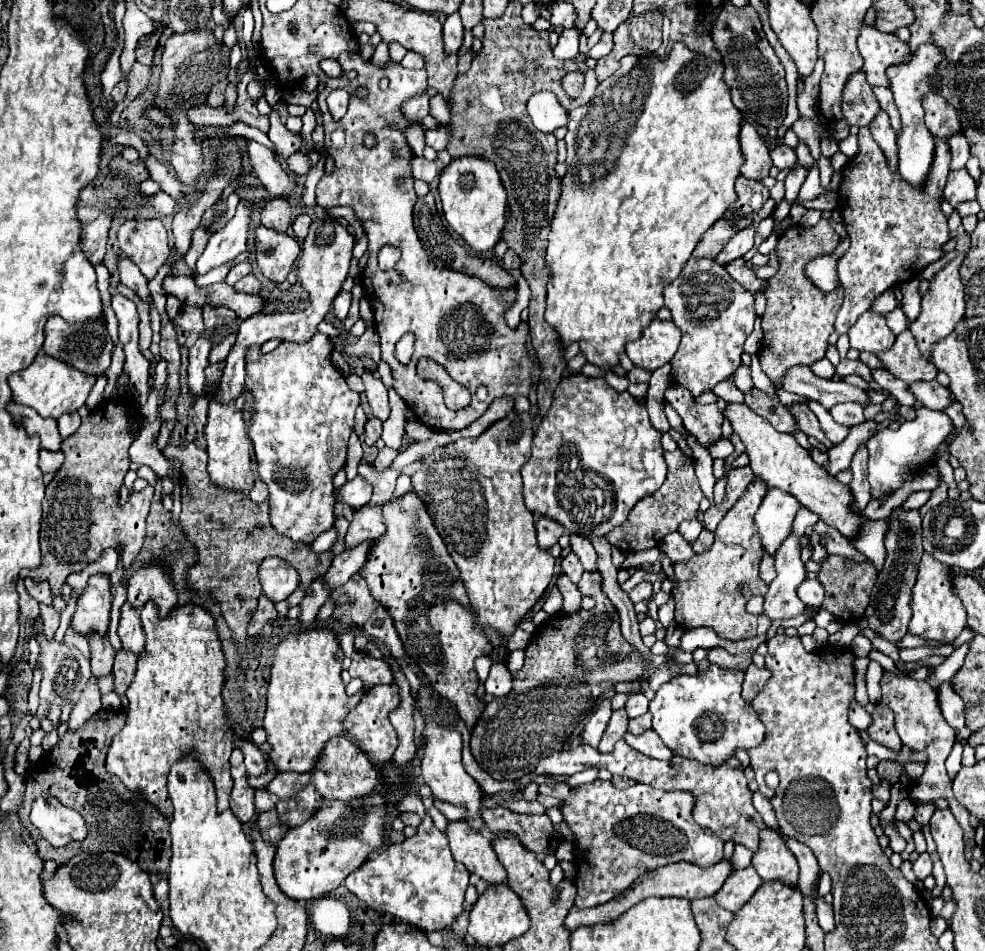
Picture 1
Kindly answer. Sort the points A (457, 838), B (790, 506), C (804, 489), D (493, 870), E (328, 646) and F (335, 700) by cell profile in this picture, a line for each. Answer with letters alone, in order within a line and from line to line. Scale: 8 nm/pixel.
A D
B
C
E F

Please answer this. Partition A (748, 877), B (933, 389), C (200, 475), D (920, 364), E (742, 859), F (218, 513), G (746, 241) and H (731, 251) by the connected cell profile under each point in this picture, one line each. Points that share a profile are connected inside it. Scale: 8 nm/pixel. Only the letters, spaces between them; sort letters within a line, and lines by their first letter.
A
B
C F
D
E
G H

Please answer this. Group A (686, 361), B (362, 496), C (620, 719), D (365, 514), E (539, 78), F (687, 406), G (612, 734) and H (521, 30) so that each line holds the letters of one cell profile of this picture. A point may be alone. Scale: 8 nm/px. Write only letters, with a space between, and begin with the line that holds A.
A
B
C G
D
E H
F

